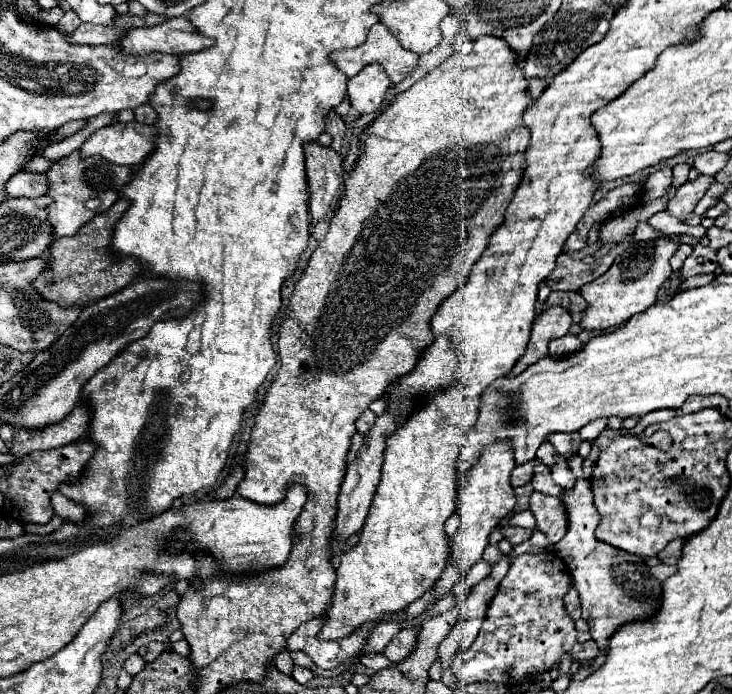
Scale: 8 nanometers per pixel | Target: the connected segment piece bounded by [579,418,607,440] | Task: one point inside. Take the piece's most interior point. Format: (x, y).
(590, 431)

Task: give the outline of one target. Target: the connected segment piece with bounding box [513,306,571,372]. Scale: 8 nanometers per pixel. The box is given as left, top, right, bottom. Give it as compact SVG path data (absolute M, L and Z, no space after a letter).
M553 306L547 312L541 312L533 322L527 350L515 364L513 372L523 372L527 366L545 358L549 354L547 352L549 342L565 336L569 332L569 326L571 326L571 316L563 306Z

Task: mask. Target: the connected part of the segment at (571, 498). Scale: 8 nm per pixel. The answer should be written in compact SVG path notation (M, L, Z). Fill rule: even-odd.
M577 478L573 488L563 490L561 496L567 510L567 534L553 546L557 556L565 562L573 576L573 586L579 592L583 618L589 624L589 634L599 644L599 650L607 648L607 638L625 622L647 618L657 612L661 602L661 582L649 574L643 558L629 552L621 552L611 544L595 538L595 526L599 512L593 506L593 490L589 480Z

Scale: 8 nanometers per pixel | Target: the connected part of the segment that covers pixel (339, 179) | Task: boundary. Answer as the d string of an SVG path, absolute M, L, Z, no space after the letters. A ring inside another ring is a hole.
M309 142L305 148L305 168L309 180L309 214L311 222L319 224L331 220L339 208L339 198L345 182L343 158L333 150L317 142Z

